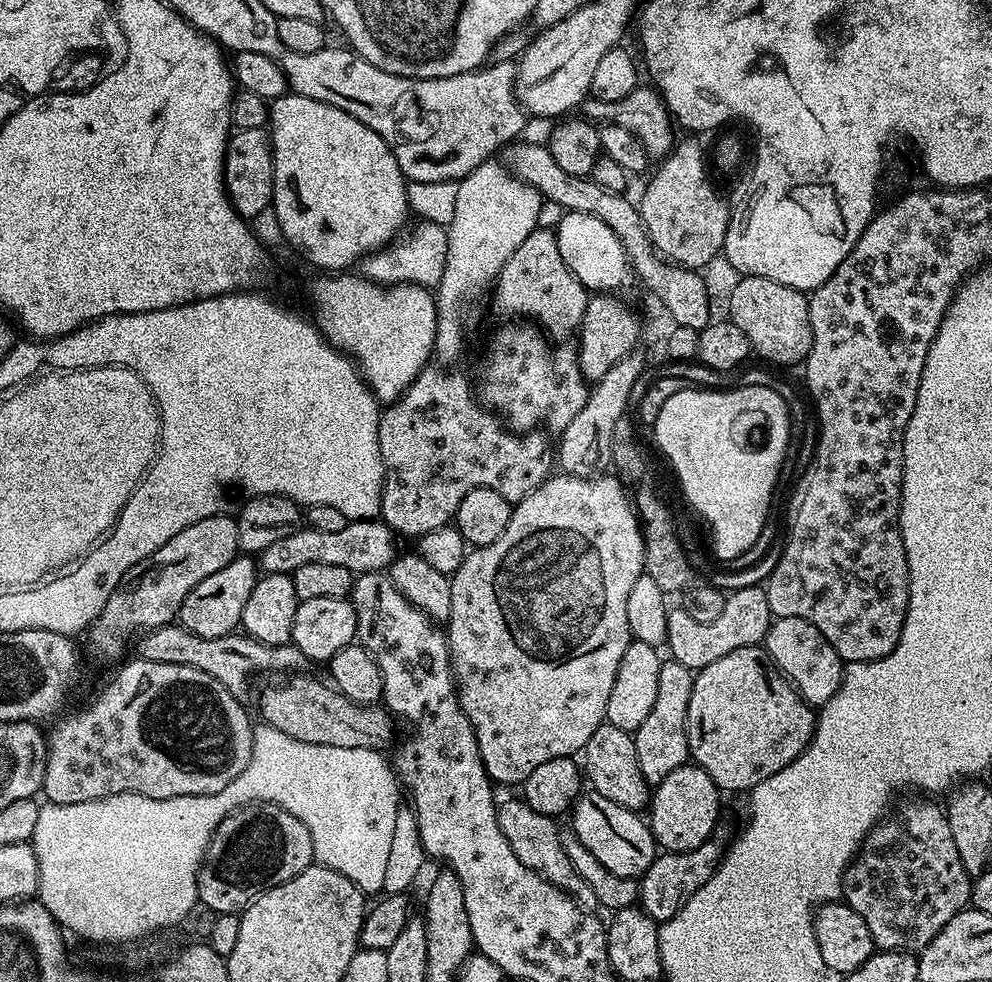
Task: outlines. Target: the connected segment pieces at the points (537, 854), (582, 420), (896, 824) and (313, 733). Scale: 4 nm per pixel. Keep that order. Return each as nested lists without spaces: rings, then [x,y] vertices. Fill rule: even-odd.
[[[522,798],[501,799],[496,810],[496,817],[498,826],[502,826],[502,834],[506,834],[506,838],[510,842],[510,850],[514,850],[514,854],[518,858],[518,862],[522,862],[522,866],[534,870],[543,880],[568,893],[581,908],[592,910],[597,907],[594,890],[590,890],[586,878],[582,878],[582,874],[578,874],[574,870],[570,858],[566,858],[564,836],[556,829],[557,821],[553,817],[538,814],[538,810],[534,810]]]
[[[637,350],[626,354],[622,362],[618,362],[600,380],[595,381],[586,398],[586,406],[582,406],[582,410],[578,410],[577,416],[571,420],[570,426],[566,426],[566,430],[559,433],[558,468],[563,475],[591,478],[601,475],[609,467],[614,426],[618,426],[618,422],[625,419],[627,412],[624,411],[632,404],[631,390],[634,382],[637,382],[646,369],[642,352]]]
[[[916,798],[904,804],[896,813],[885,815],[880,823],[868,833],[848,869],[844,871],[843,903],[859,914],[870,929],[872,940],[882,952],[911,952],[918,954],[954,918],[954,914],[969,907],[972,895],[972,880],[950,834],[950,822],[945,809],[931,804],[931,799]]]
[[[280,674],[260,692],[260,717],[263,723],[282,730],[282,734],[290,734],[290,738],[298,738],[298,742],[310,742],[322,746],[346,746],[347,748],[369,748],[378,753],[383,753],[384,748],[391,749],[392,724],[394,717],[387,708],[379,703],[355,704],[350,698],[336,691],[331,683],[323,684],[312,676],[305,674]]]

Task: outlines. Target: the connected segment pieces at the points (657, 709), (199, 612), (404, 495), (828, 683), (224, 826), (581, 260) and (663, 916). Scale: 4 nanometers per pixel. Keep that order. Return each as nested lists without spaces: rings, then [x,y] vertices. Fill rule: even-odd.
[[[671,658],[665,659],[658,670],[658,698],[654,698],[654,706],[642,726],[634,733],[632,741],[638,754],[638,766],[649,786],[655,786],[670,774],[670,770],[678,770],[678,766],[689,763],[688,731],[686,730],[686,714],[690,706],[690,690],[694,679],[693,669],[682,666]]]
[[[238,554],[222,570],[210,574],[210,578],[202,578],[190,594],[182,602],[178,613],[178,623],[198,638],[213,640],[233,635],[240,628],[242,609],[250,599],[250,590],[254,590],[258,579],[258,564],[251,555]]]
[[[444,366],[424,368],[404,395],[391,401],[380,413],[378,446],[384,463],[384,489],[379,519],[401,537],[419,538],[449,523],[444,519],[444,480],[464,480],[464,484],[498,490],[498,494],[514,506],[544,483],[554,468],[553,453],[552,456],[548,453],[549,437],[543,431],[517,434],[509,430],[481,405],[474,395],[473,381],[469,377],[467,380],[460,372],[452,371],[456,370]]]
[[[777,616],[768,627],[768,637],[764,639],[762,647],[773,664],[780,669],[780,675],[799,692],[807,704],[819,706],[834,698],[844,677],[845,661],[841,660],[834,646],[826,642],[818,626],[802,618]]]
[[[248,804],[222,818],[214,830],[196,876],[196,895],[211,912],[240,914],[266,890],[313,864],[310,830],[294,814],[273,804]]]
[[[565,211],[561,216],[564,217],[554,224],[554,231],[558,246],[562,250],[562,262],[566,262],[569,270],[589,290],[599,290],[604,294],[620,290],[616,288],[622,287],[627,282],[628,276],[630,280],[630,272],[625,267],[626,257],[622,242],[612,234],[610,226],[606,226],[606,222],[602,222],[602,218],[594,218],[594,214],[586,214],[585,212]],[[580,247],[588,249],[583,252]]]
[[[713,838],[707,840],[702,846],[698,846],[692,852],[664,852],[657,855],[656,861],[651,864],[644,875],[639,877],[638,887],[640,890],[640,898],[638,901],[639,907],[644,909],[651,920],[663,922],[674,918],[676,911],[685,904],[692,897],[692,895],[702,886],[706,886],[706,882],[716,873],[716,868],[720,865],[721,860],[724,859],[726,851],[725,845],[718,842],[719,839]]]

